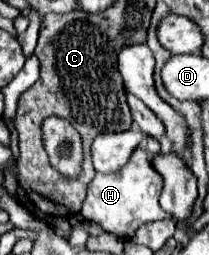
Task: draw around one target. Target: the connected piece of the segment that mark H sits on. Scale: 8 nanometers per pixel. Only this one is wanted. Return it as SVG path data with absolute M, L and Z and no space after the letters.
M138 147L118 173L96 173L96 177L88 183L88 195L84 199L84 217L100 223L100 227L108 233L116 233L118 237L132 237L140 225L170 217L158 203L160 193L160 175L152 169L148 153Z

